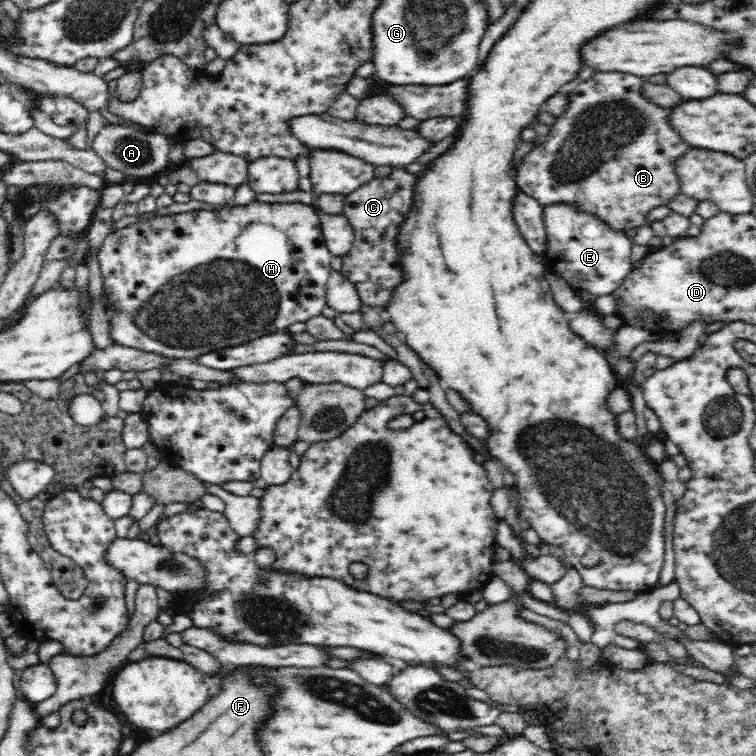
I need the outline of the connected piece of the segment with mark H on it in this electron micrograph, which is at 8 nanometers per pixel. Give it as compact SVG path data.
M256 201L247 205L221 207L217 210L193 210L189 212L166 215L136 222L118 230L111 231L103 240L102 247L96 254L101 278L103 296L108 303L110 337L114 344L136 348L144 352L155 352L167 358L197 359L210 351L246 344L251 340L267 334L287 331L295 322L306 322L314 316L322 315L327 297L326 283L330 273L333 254L327 248L322 235L320 219L311 205L300 203L260 203Z

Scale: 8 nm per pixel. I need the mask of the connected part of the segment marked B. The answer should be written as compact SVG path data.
M597 71L588 80L574 80L564 85L560 91L568 95L568 105L565 112L556 119L556 122L551 125L551 132L543 140L542 144L535 146L532 150L526 154L519 163L518 178L516 178L519 190L526 193L536 199L543 207L556 204L566 203L566 205L572 205L576 209L586 213L588 215L596 215L598 219L606 223L610 229L614 231L622 231L623 234L631 235L638 228L644 226L648 222L648 214L653 208L658 208L667 204L676 195L681 192L680 177L676 173L676 162L678 159L688 150L692 148L692 145L688 145L680 134L676 133L672 129L672 121L668 120L668 110L666 108L660 108L660 106L654 106L652 102L648 102L642 94L642 88L644 86L644 80L634 76L634 74L621 73L621 72L600 72Z

